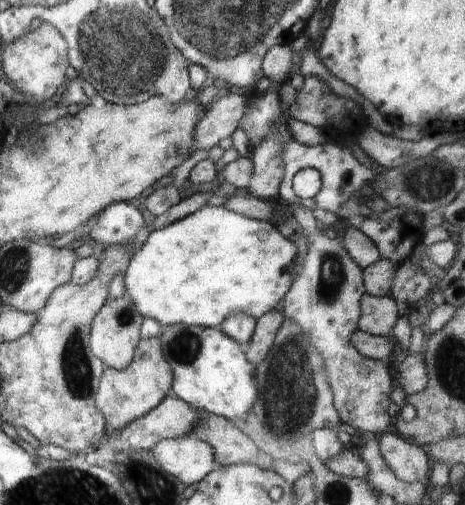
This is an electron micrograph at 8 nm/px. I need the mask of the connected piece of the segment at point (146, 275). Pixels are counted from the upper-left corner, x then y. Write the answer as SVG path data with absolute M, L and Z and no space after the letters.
M205 205L202 209L185 218L176 220L174 223L168 224L163 228L151 230L145 242L132 254L130 263L124 272L126 292L129 293L129 296L135 302L139 314L142 314L143 318L151 317L157 320L162 328L166 328L169 325L197 325L205 328L219 329L220 324L225 318L235 314L235 312L247 313L258 319L262 314L273 310L291 286L293 280L291 274L294 272L296 252L297 249L294 242L285 238L285 235L282 235L271 222L250 219L234 210L229 210L223 205Z

